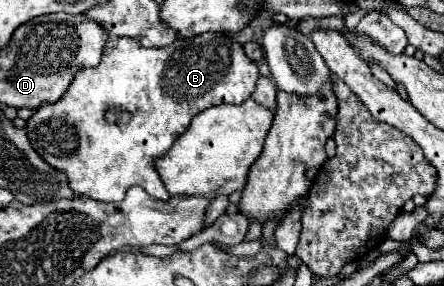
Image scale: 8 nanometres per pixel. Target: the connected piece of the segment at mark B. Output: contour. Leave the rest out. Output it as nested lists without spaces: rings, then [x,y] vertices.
[[[203,33],[191,39],[175,39],[171,45],[161,49],[145,49],[133,39],[115,37],[107,43],[101,63],[79,71],[59,103],[47,103],[33,113],[27,121],[27,135],[35,151],[47,163],[67,173],[71,189],[79,195],[97,201],[121,201],[129,187],[139,185],[151,197],[167,201],[171,195],[159,179],[155,161],[171,149],[175,139],[185,133],[197,113],[211,105],[239,105],[249,99],[257,77],[257,65],[227,33]]]

